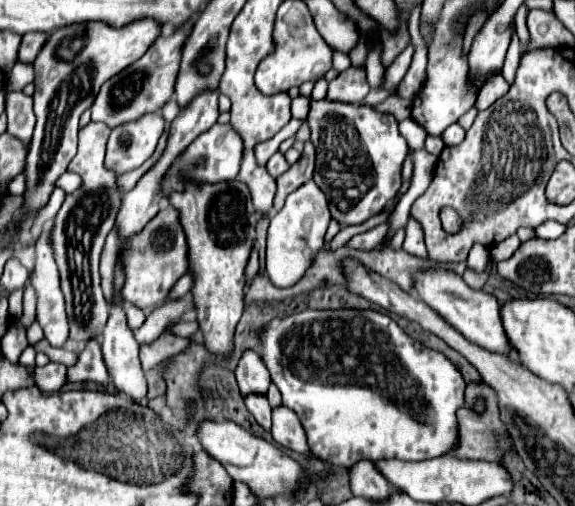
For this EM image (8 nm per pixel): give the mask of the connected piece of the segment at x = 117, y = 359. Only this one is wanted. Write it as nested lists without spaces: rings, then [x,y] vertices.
[[[114,304],[112,310],[110,310],[110,318],[104,326],[104,334],[102,334],[102,354],[104,354],[104,362],[108,366],[108,372],[110,372],[110,378],[114,382],[114,386],[128,394],[134,402],[142,402],[146,398],[146,392],[148,392],[148,384],[146,384],[146,378],[144,378],[144,372],[140,368],[140,360],[138,360],[138,342],[134,340],[134,334],[132,330],[128,328],[126,324],[126,314],[124,314],[124,308],[122,304]]]

